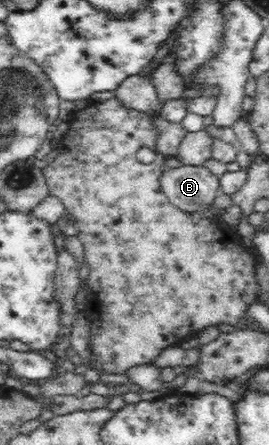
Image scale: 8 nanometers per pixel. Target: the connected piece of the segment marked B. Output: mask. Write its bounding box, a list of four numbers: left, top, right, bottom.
[159,164,223,212]

